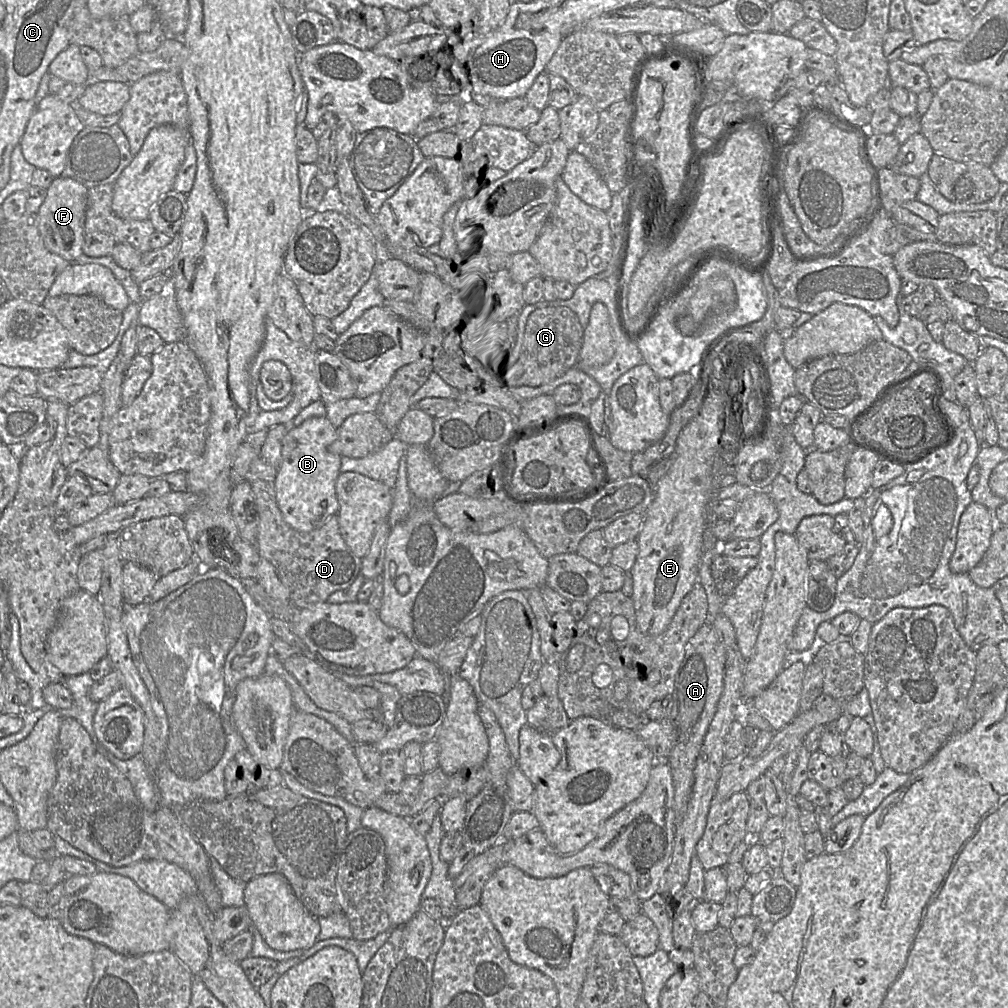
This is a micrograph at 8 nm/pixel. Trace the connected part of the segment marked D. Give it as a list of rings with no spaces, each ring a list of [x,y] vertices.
[[[255,479],[251,484],[259,512],[256,547],[260,557],[266,558],[274,566],[289,591],[290,600],[302,609],[327,602],[332,593],[348,588],[361,572],[362,559],[345,543],[337,514],[318,529],[297,531],[283,518],[277,503],[274,481]]]

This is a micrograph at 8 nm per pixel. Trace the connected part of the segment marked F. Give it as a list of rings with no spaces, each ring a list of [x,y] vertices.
[[[69,177],[54,178],[45,191],[38,214],[38,229],[49,251],[73,262],[82,253],[88,189]]]

